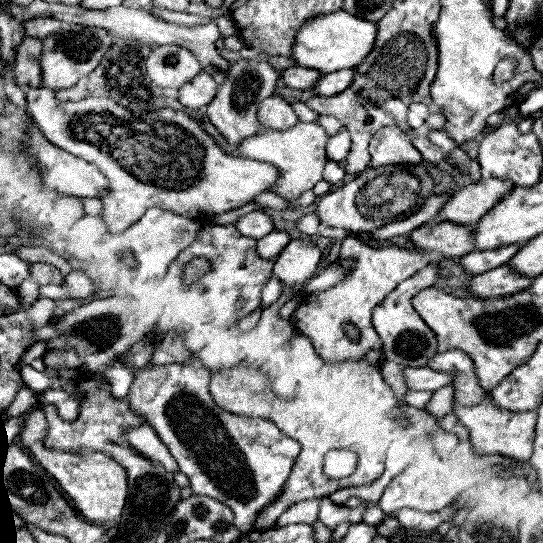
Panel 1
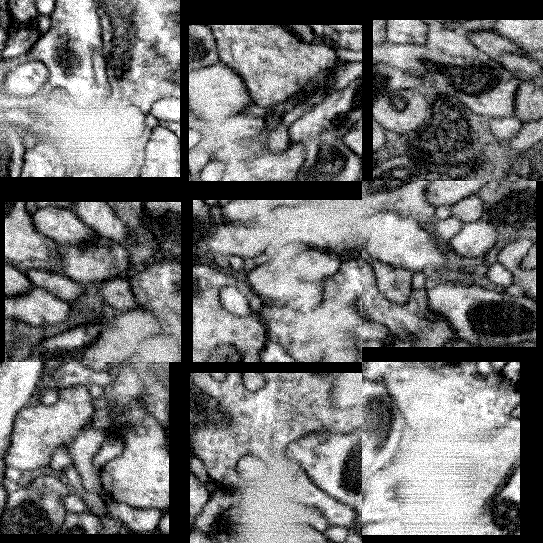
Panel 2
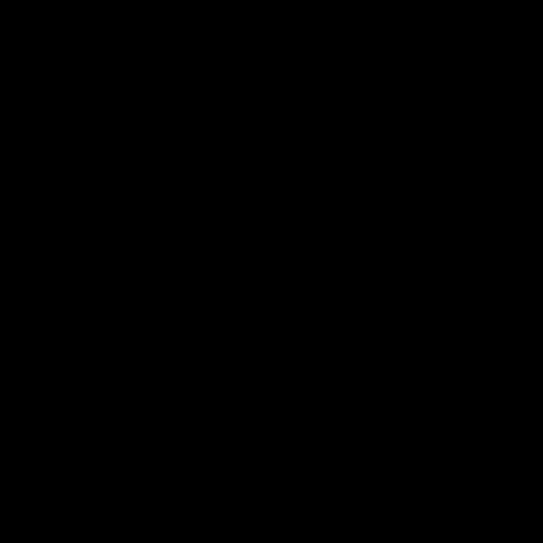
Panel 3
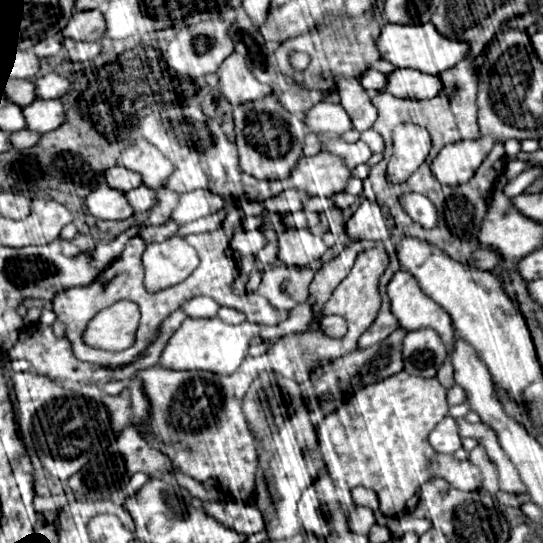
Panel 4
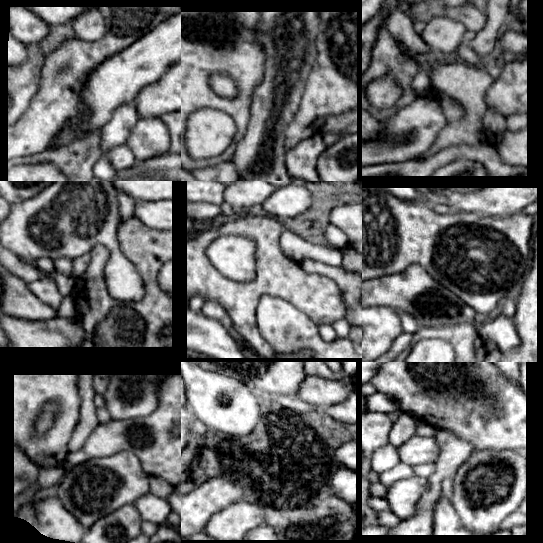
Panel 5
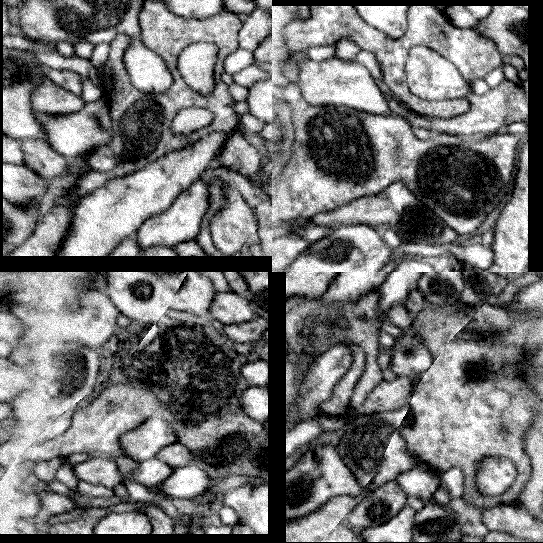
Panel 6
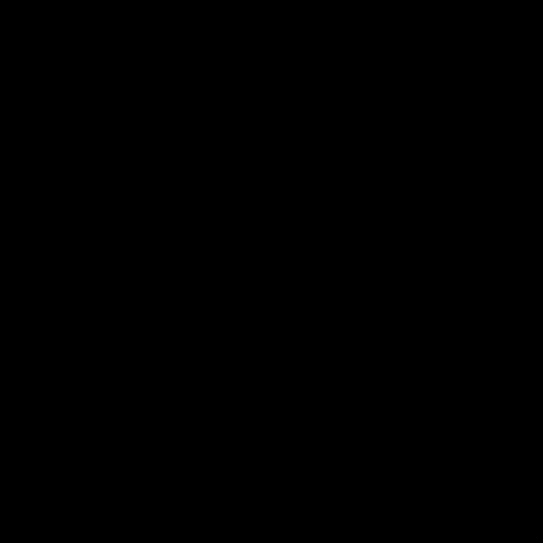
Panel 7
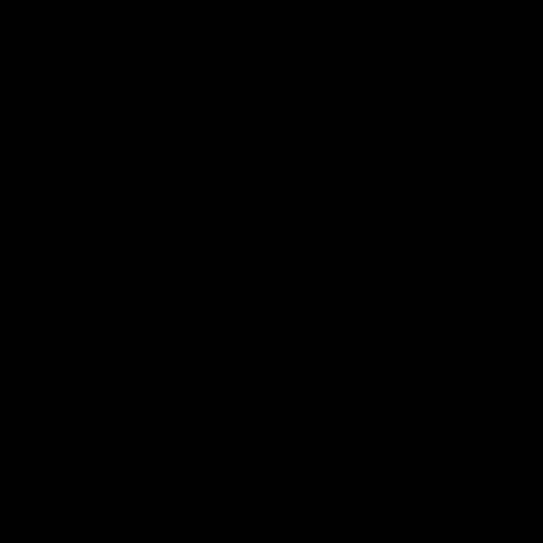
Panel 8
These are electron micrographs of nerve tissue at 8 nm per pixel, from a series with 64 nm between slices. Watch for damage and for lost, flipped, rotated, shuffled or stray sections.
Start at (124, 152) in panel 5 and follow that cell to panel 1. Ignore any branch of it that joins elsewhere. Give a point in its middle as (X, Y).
(468, 392)

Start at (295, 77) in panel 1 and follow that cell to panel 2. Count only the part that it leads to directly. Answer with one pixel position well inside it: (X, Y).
(242, 127)

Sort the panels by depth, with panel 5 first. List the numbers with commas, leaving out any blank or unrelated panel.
5, 6, 4, 2, 1

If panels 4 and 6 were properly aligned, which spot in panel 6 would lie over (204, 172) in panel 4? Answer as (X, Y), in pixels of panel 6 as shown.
(102, 439)

